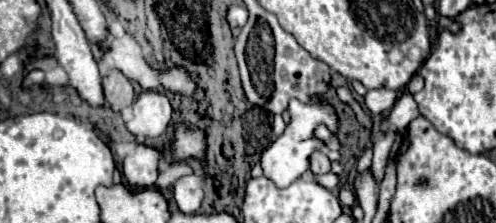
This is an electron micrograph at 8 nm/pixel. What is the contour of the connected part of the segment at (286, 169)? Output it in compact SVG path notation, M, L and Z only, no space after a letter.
M291 100L289 106L291 112L291 124L285 128L285 134L281 138L277 138L261 156L261 168L263 174L279 188L287 188L291 182L295 182L307 168L309 168L309 154L313 150L323 148L323 144L319 140L313 138L313 130L317 124L327 124L327 128L331 128L333 132L337 132L337 116L333 114L333 108L323 104L323 102L315 102L315 104L301 104L299 100Z

